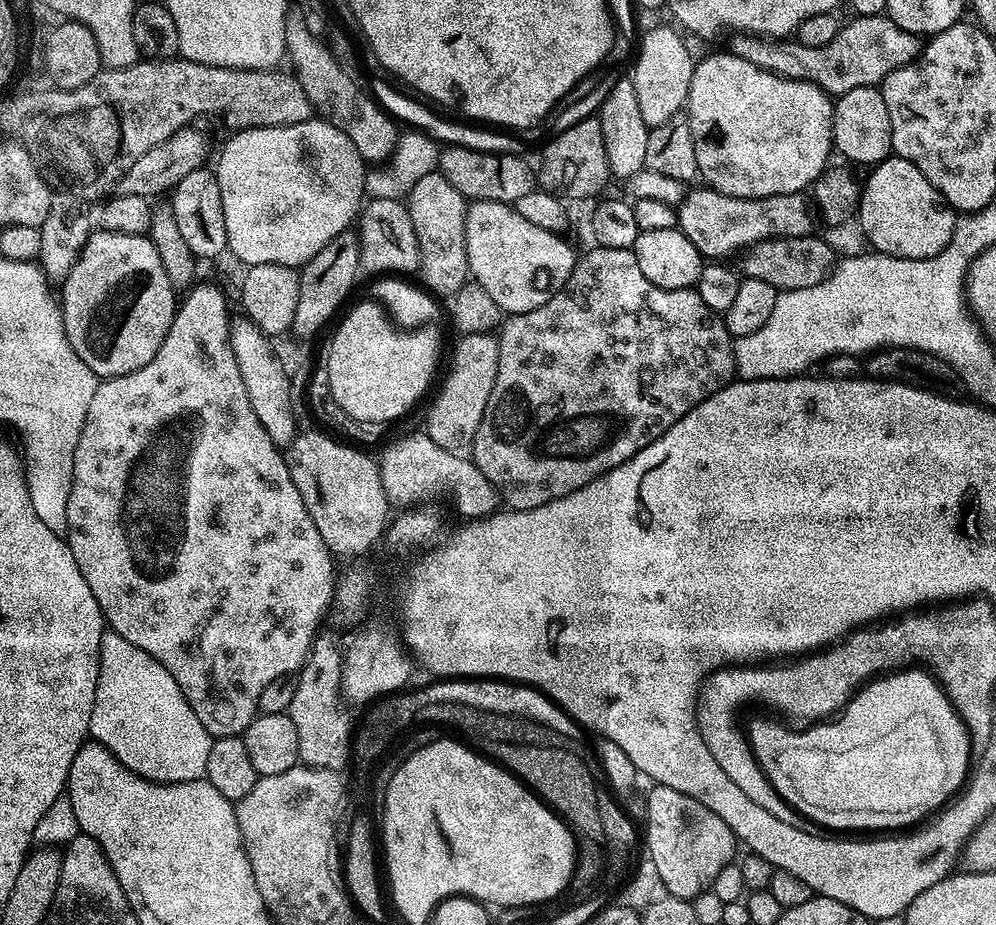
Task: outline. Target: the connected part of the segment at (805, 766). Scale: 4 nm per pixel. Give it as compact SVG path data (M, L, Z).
M896 670L881 675L865 684L831 722L805 728L805 732L791 732L772 720L752 720L746 724L746 735L756 763L779 796L825 829L907 829L904 827L911 820L939 813L965 787L970 776L968 755L974 751L968 727L948 701L937 677L924 670Z

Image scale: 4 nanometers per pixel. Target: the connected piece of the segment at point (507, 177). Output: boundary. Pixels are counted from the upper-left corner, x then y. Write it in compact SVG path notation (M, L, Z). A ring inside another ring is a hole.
M448 146L439 153L438 171L445 176L462 194L464 199L471 202L485 200L486 202L502 202L503 204L515 205L518 198L525 194L537 191L538 176L527 164L523 155L511 156L510 153L483 152L462 147Z

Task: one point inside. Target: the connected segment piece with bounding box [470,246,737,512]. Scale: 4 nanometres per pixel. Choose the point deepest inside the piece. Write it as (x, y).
(589, 379)

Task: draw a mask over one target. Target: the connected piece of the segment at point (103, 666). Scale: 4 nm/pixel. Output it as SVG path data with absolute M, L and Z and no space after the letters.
M105 631L100 647L100 677L98 690L94 694L94 714L90 714L89 737L102 745L118 762L140 776L143 780L153 780L156 784L177 784L191 780L205 779L206 762L214 737L198 722L198 714L186 702L178 682L146 650L138 650L134 642L126 642L116 632Z

